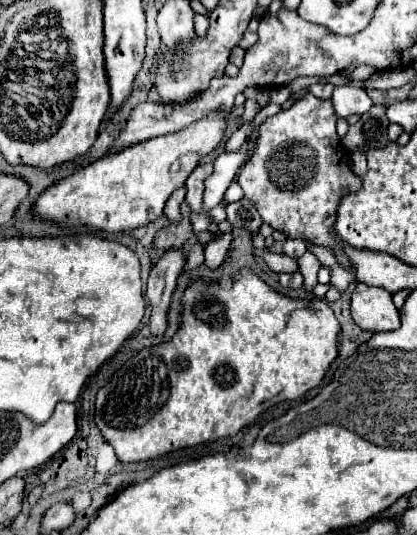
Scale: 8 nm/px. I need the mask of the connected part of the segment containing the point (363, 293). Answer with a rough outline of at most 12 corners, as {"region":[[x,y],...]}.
{"region":[[357,284],[351,318],[369,332],[395,330],[399,310],[383,288]]}

